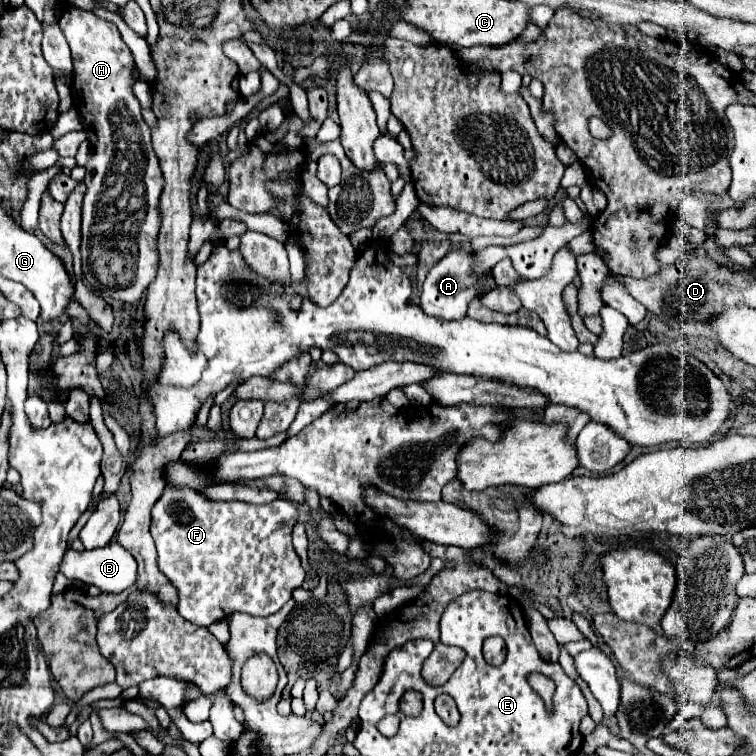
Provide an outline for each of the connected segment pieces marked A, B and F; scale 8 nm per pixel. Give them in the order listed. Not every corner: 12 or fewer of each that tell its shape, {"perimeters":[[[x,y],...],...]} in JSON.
{"perimeters":[[[449,252],[425,278],[421,310],[465,318],[483,276],[473,254]],[[115,540],[67,550],[59,572],[71,582],[119,594],[135,584],[137,562]],[[165,486],[151,516],[177,612],[275,614],[305,580],[299,514]]]}

